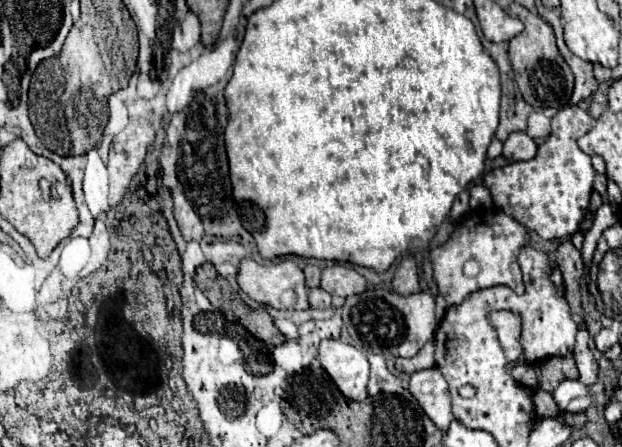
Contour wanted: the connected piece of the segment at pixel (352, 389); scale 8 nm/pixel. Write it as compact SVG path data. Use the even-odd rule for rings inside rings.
M323 340L319 362L345 398L361 400L369 380L369 362L361 350L339 340Z

